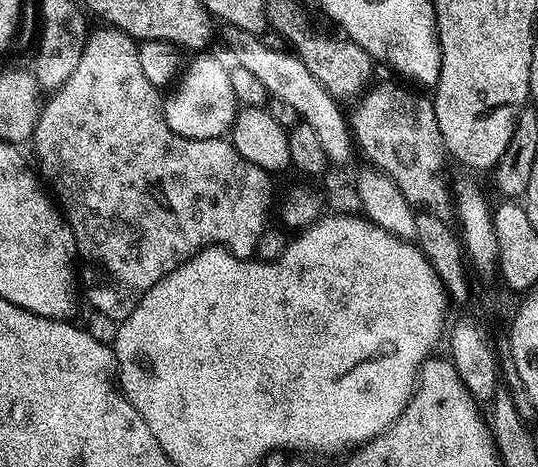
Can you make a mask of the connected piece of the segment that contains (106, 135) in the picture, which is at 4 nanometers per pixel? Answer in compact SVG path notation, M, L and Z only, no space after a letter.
M100 25L97 31L95 28L89 34L86 49L82 49L82 58L78 61L74 73L70 73L67 81L53 95L56 96L49 103L47 100L41 106L40 116L30 140L30 147L36 150L36 159L40 162L38 171L43 182L47 184L51 194L58 200L62 214L68 220L68 227L72 230L72 236L76 238L76 253L79 262L81 264L84 262L82 295L83 298L84 295L88 298L88 303L94 310L101 311L106 318L113 319L113 321L130 317L130 313L134 313L138 301L142 301L142 297L146 297L150 288L158 285L158 281L162 281L162 277L166 277L174 269L178 269L178 265L182 265L187 259L194 257L203 247L224 247L231 255L236 255L240 259L251 259L255 256L258 239L262 237L262 233L270 223L268 221L268 202L272 199L272 183L268 180L271 179L269 172L254 165L254 161L246 161L246 157L242 157L242 153L238 153L238 149L234 149L234 145L227 138L194 140L172 132L164 116L165 100L158 88L152 85L142 73L138 43L132 36L111 25Z

